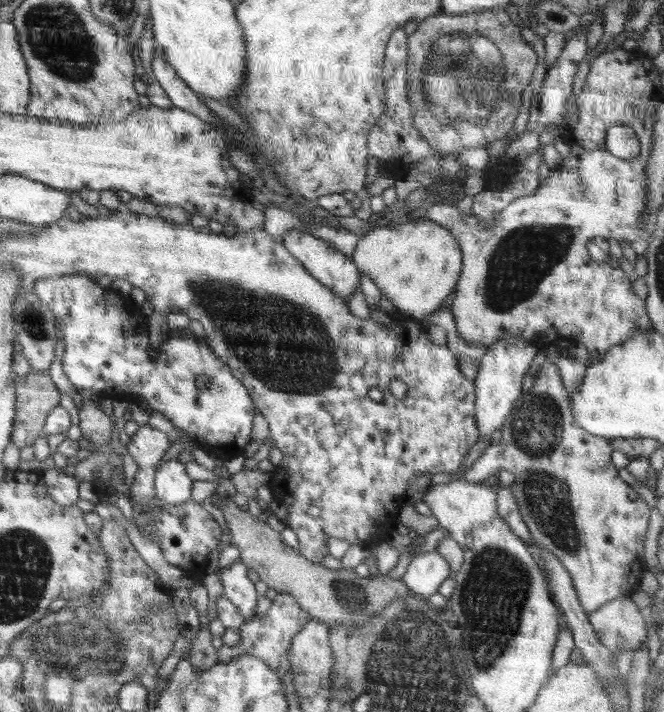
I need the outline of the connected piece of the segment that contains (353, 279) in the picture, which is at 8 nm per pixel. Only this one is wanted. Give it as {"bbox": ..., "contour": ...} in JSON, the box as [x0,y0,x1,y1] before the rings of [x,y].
{"bbox":[283,227,360,302],"contour":[[[294,227],[286,231],[283,244],[310,273],[313,273],[322,284],[334,290],[338,296],[342,296],[345,302],[348,302],[350,295],[360,287],[360,271],[357,269],[356,262],[338,251],[328,240],[317,238]]]}

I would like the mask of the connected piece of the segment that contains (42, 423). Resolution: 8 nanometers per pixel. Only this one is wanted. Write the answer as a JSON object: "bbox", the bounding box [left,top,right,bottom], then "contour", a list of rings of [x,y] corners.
{"bbox":[13,369,62,449],"contour":[[[33,369],[28,376],[18,376],[17,423],[13,444],[20,449],[34,446],[45,435],[50,413],[61,406],[62,392],[48,371]]]}

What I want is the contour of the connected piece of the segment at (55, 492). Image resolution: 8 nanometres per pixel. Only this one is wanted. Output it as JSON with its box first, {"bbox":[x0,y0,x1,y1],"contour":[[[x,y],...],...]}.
{"bbox":[43,468,82,505],"contour":[[[47,468],[43,472],[44,478],[49,485],[52,496],[60,505],[76,505],[80,500],[80,490],[82,489],[80,480],[71,472],[66,474],[64,468]]]}

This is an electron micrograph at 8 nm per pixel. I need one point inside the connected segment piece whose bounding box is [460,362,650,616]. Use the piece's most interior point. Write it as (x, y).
(568, 492)

